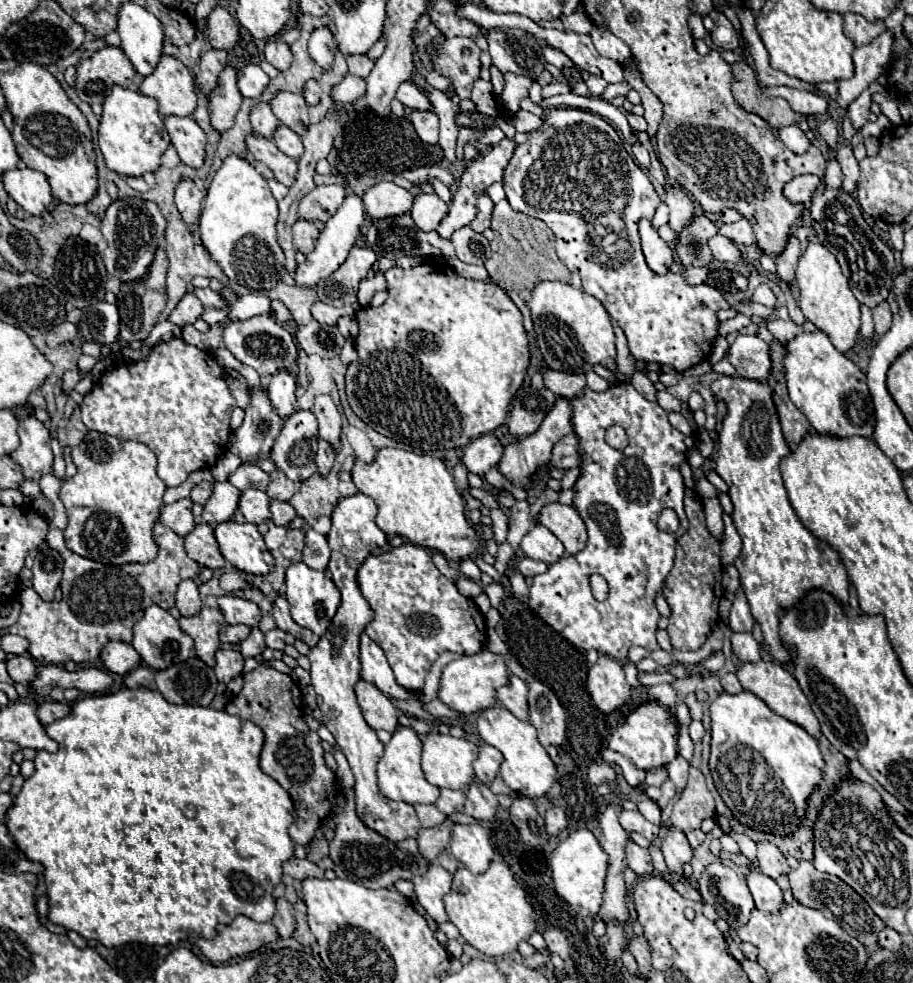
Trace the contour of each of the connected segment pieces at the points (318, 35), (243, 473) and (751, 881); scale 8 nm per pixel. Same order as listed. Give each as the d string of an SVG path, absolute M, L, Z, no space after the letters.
M328 26L316 28L308 40L308 50L318 66L330 68L336 54L336 42L334 42L332 30Z
M242 464L236 472L232 472L232 474L228 476L228 482L230 482L232 486L236 486L238 490L246 490L246 488L266 490L266 486L268 486L268 474L262 472L258 466Z
M750 870L746 874L746 882L748 888L752 892L752 898L756 902L758 910L766 910L766 912L776 912L782 904L782 890L778 888L778 884L762 874L760 870Z

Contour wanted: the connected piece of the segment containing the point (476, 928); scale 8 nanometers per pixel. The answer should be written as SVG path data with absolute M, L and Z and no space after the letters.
M490 862L482 874L472 874L458 868L450 894L444 896L444 906L450 922L460 930L460 936L490 958L500 958L516 950L518 942L526 940L534 930L534 912L526 902L524 888L514 880L512 870L504 862Z

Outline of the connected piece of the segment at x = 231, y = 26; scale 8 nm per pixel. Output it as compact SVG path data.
M214 6L208 16L208 32L206 32L212 48L232 50L238 40L238 24L236 18L228 14L222 6Z

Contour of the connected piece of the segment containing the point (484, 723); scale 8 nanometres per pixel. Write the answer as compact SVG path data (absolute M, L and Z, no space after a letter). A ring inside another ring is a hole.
M492 706L478 714L476 726L482 740L502 752L504 762L500 764L500 776L516 794L522 794L528 798L540 798L548 792L548 788L554 784L554 778L556 778L556 766L546 754L546 750L542 748L542 744L538 742L536 728L530 722L518 720L506 708Z

